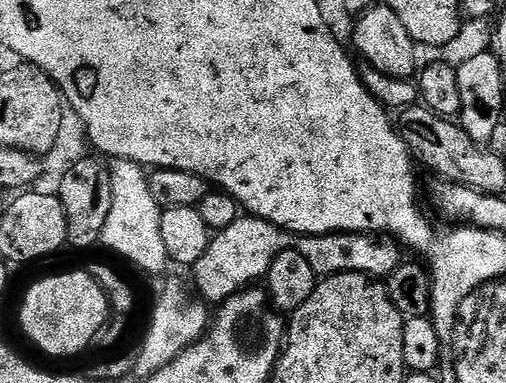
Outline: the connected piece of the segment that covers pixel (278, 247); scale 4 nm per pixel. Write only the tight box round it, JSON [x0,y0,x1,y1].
[190,216,402,304]

